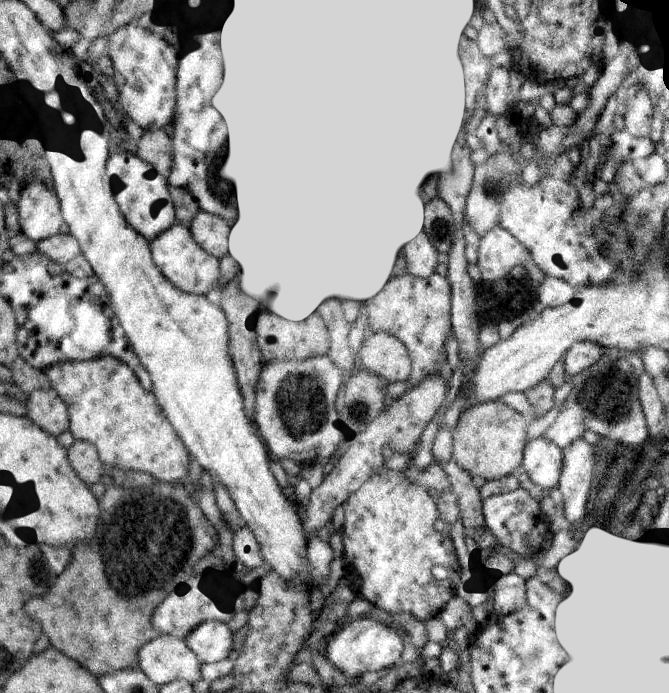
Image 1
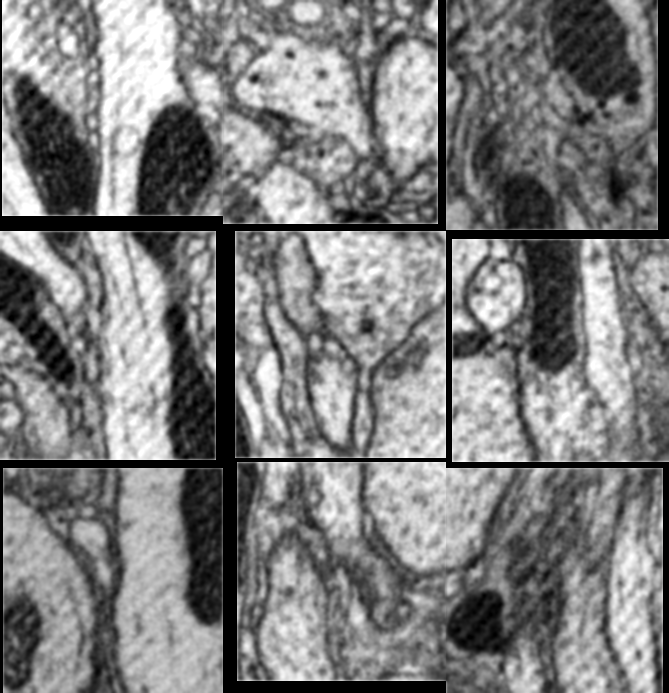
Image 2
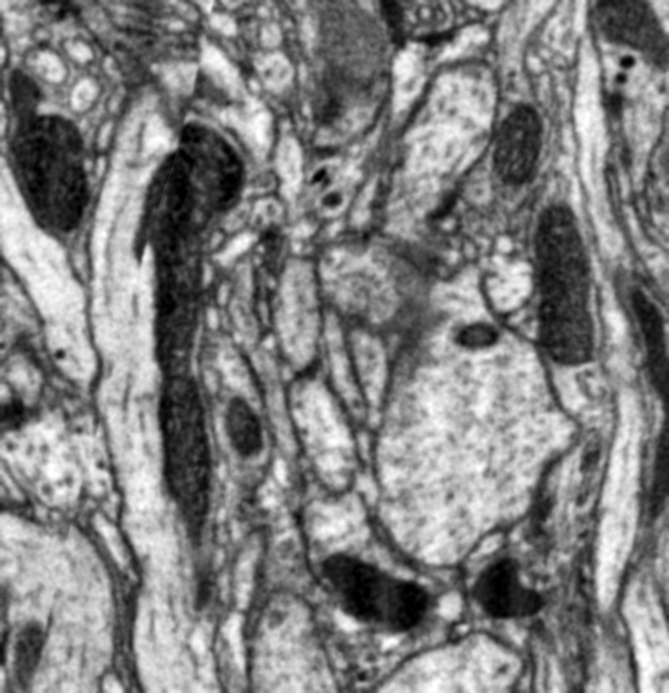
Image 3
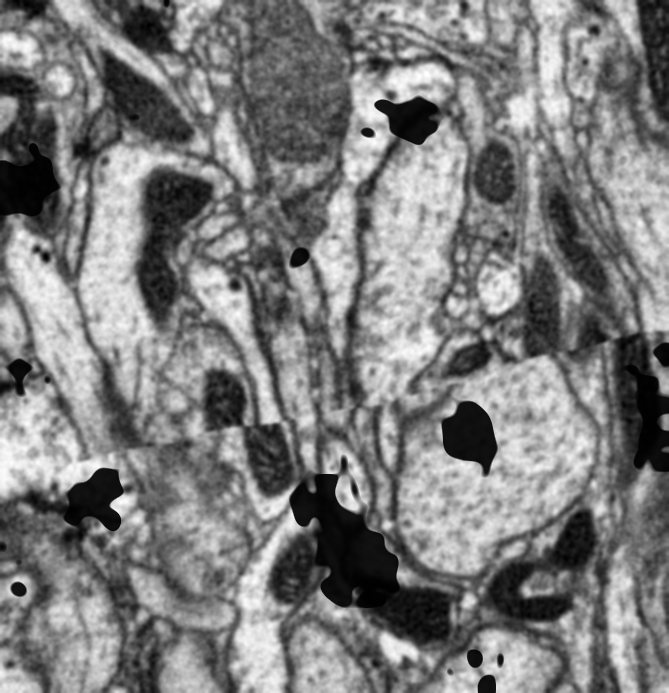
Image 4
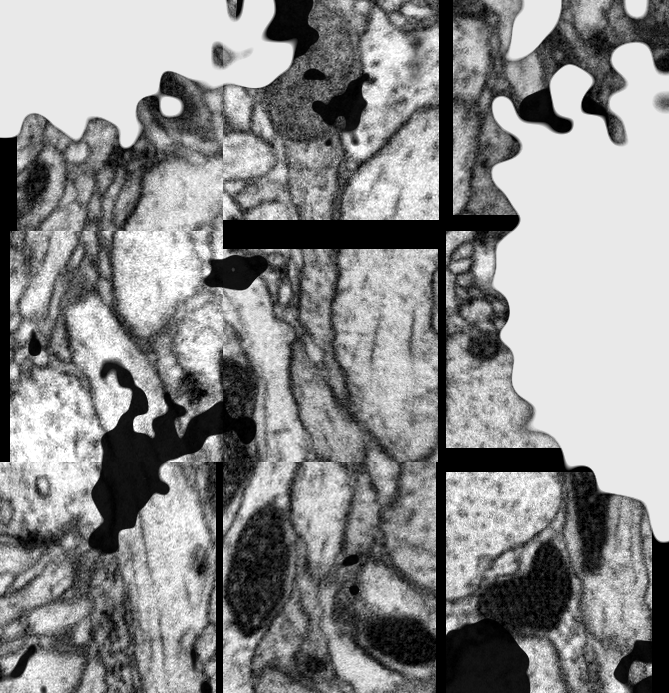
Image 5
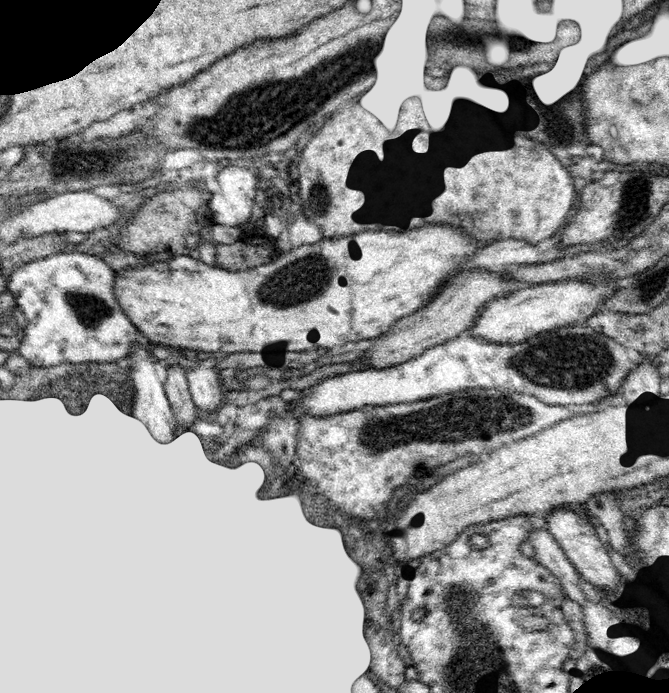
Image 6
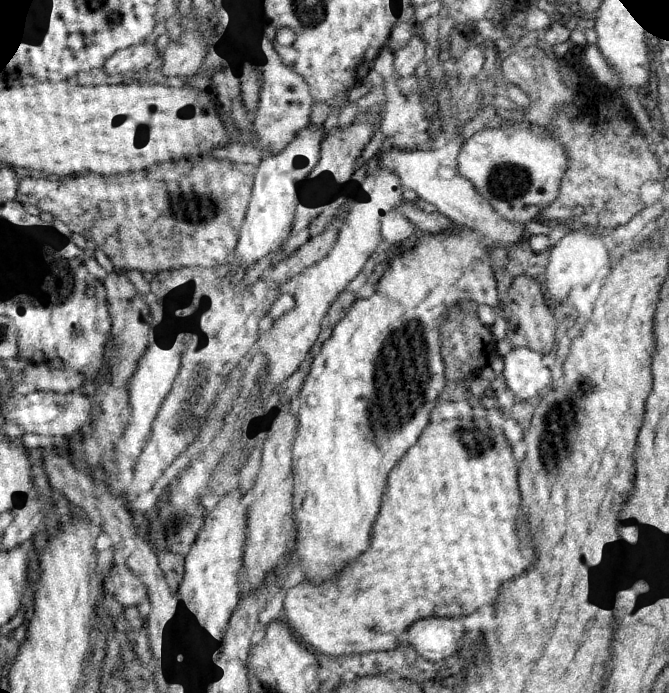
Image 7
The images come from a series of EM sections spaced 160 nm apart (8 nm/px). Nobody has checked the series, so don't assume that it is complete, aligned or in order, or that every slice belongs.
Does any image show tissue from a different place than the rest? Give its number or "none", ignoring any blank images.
1

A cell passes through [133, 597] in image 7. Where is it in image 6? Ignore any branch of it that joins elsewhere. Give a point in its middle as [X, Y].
[642, 385]

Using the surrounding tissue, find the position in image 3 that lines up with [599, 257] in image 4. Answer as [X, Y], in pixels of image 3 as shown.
[627, 262]

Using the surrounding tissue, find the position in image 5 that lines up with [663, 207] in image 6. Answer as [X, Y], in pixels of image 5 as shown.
[416, 687]

